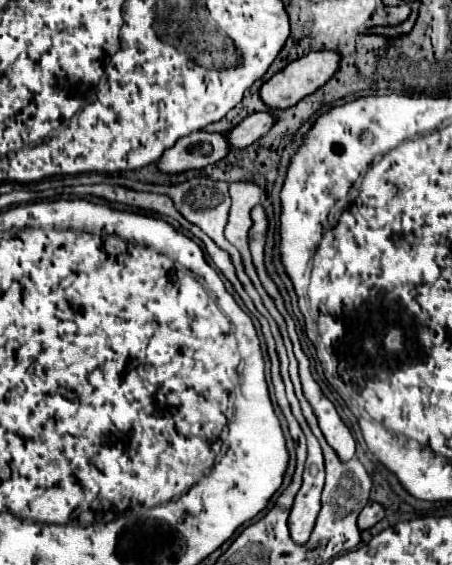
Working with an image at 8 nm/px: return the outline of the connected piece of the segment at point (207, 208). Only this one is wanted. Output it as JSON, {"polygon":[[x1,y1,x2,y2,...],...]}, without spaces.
{"polygon":[[194,177,188,179,184,183,176,183,176,185,144,185,144,183,134,183,136,191,150,191,150,193,162,193,166,197,170,197,174,201,174,207,178,209,178,213,198,225,220,249,224,249,226,253,230,253,230,243,224,239,224,225,226,225,226,217,228,217,228,209,230,209,230,195,228,195,228,183,224,181,214,181,210,177]]}

